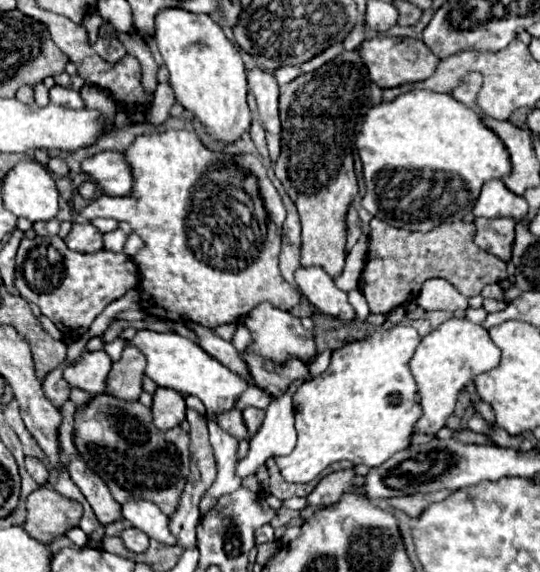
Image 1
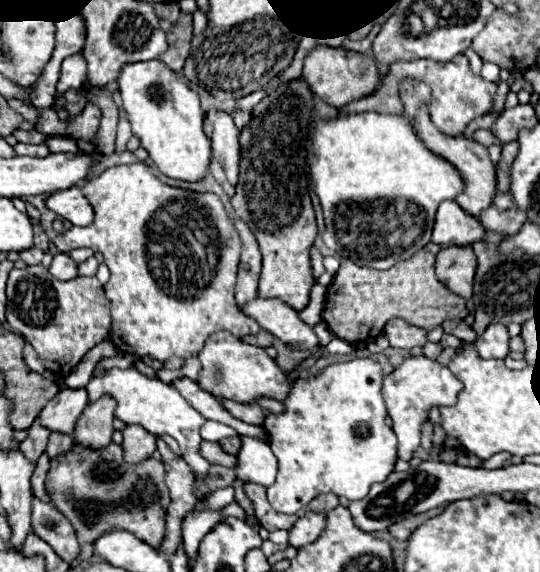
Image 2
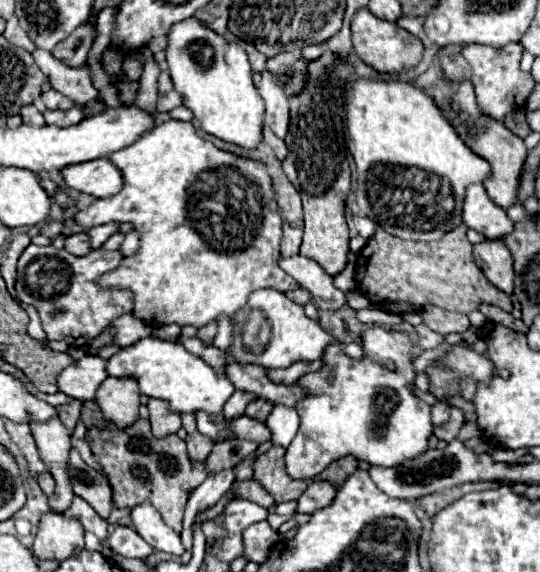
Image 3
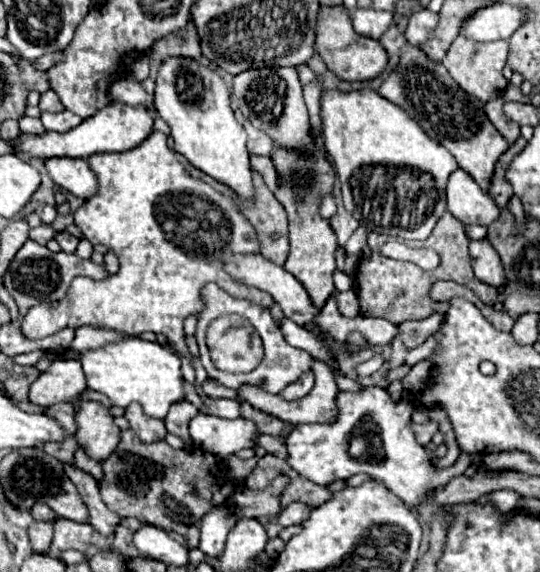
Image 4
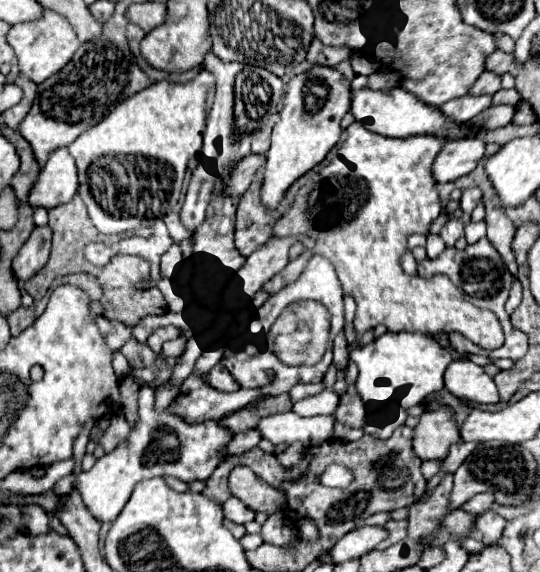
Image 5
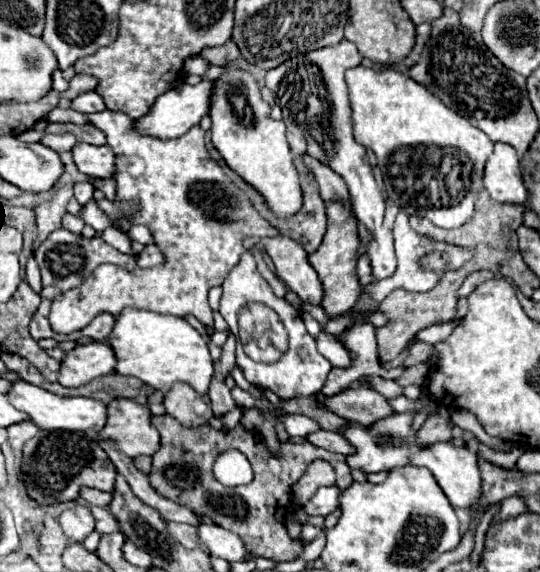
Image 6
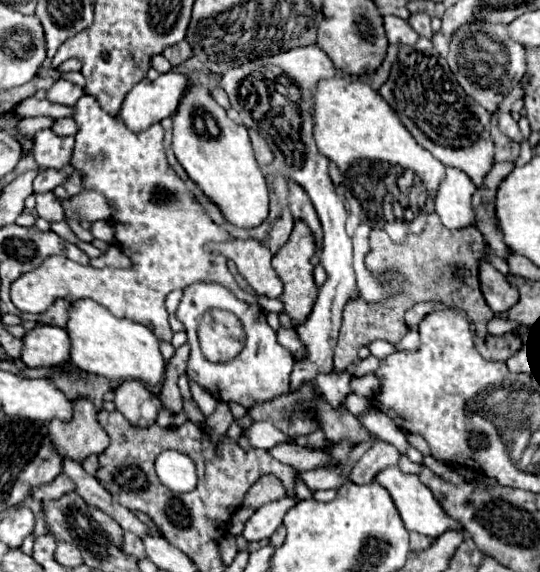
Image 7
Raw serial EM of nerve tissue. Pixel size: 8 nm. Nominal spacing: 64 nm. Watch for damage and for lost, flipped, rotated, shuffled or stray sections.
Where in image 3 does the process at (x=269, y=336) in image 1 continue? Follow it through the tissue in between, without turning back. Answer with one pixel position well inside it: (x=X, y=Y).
(x=292, y=337)

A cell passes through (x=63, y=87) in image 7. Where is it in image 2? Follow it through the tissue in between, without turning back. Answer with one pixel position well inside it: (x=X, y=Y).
(x=27, y=137)

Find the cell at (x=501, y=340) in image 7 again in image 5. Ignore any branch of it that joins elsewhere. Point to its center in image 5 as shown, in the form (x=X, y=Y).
(x=23, y=317)

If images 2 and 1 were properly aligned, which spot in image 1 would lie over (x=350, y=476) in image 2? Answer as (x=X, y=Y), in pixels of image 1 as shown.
(x=371, y=446)

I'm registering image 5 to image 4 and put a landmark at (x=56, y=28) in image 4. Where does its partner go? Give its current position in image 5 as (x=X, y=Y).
(x=485, y=4)

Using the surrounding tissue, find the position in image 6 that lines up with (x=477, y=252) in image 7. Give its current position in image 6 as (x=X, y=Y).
(x=522, y=221)

